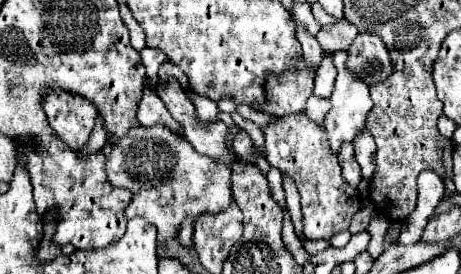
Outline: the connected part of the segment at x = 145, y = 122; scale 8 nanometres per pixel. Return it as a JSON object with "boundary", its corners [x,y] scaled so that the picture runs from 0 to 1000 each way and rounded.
{"boundary":[[[315,307],[310,314],[310,350],[297,387],[297,438],[306,460],[332,460],[332,453],[354,453],[367,474],[388,489],[388,460],[380,460],[380,438],[371,431],[367,401],[354,387],[354,365]]]}

